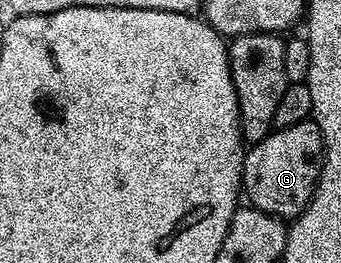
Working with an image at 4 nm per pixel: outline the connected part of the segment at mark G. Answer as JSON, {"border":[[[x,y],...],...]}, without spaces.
{"border":[[[312,119],[270,132],[267,138],[252,145],[245,154],[243,192],[246,197],[249,195],[248,203],[285,222],[300,216],[317,188],[324,154],[321,131]]]}

